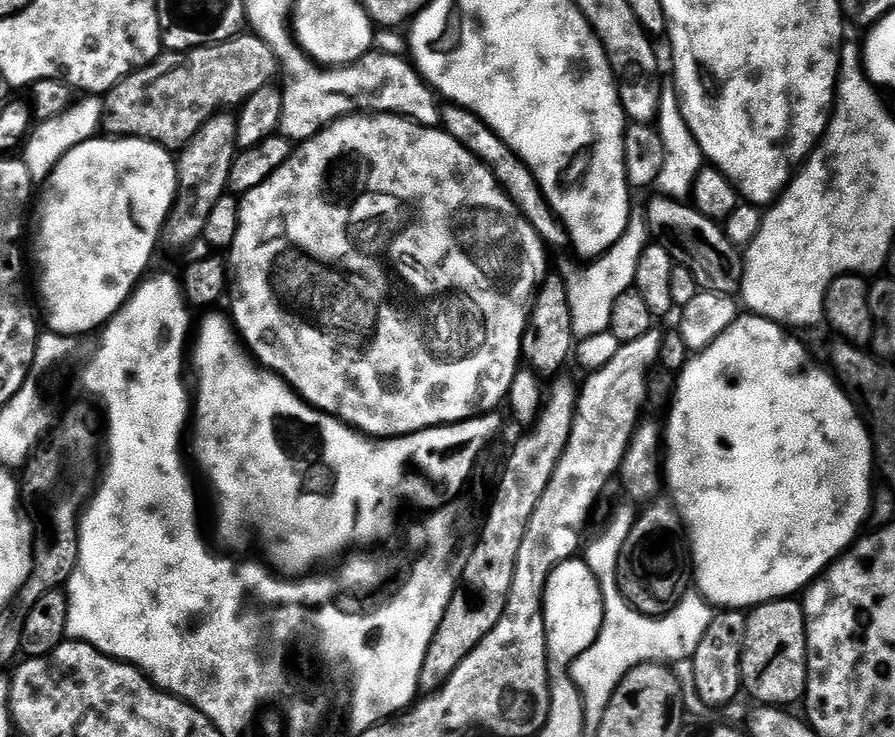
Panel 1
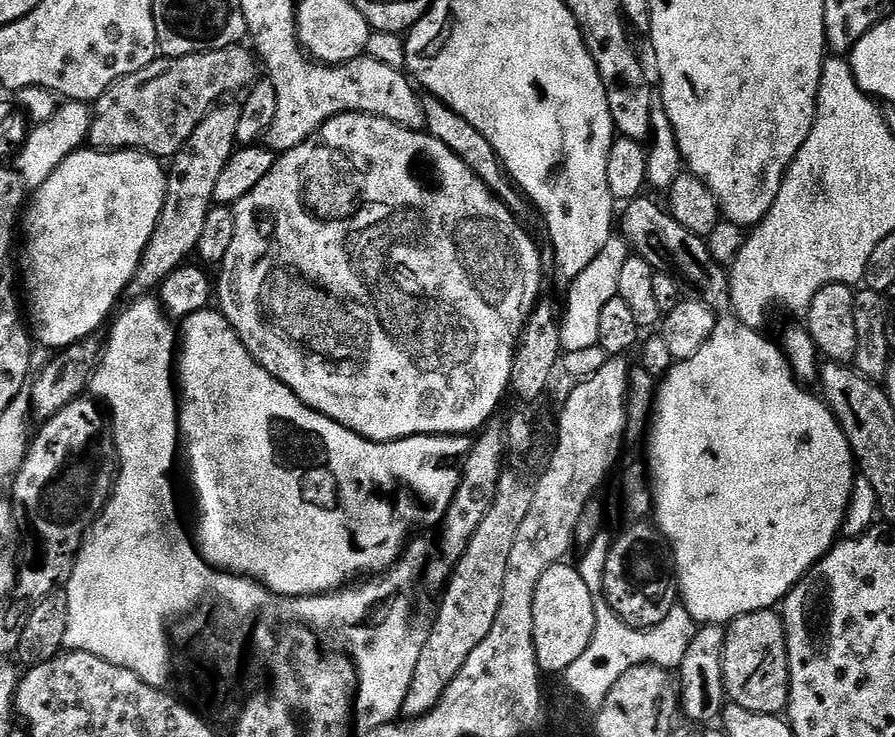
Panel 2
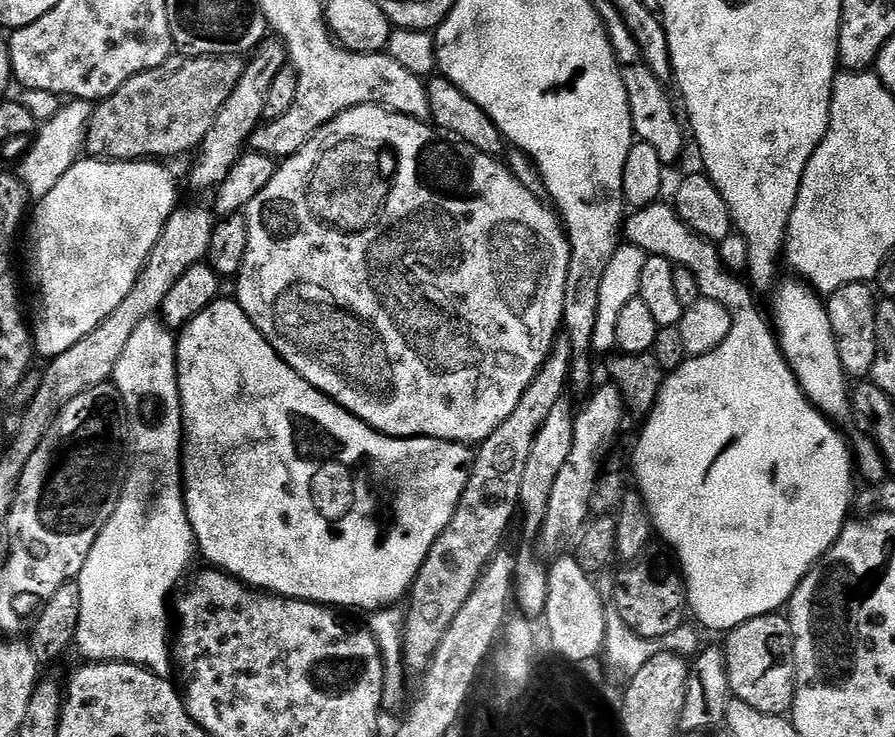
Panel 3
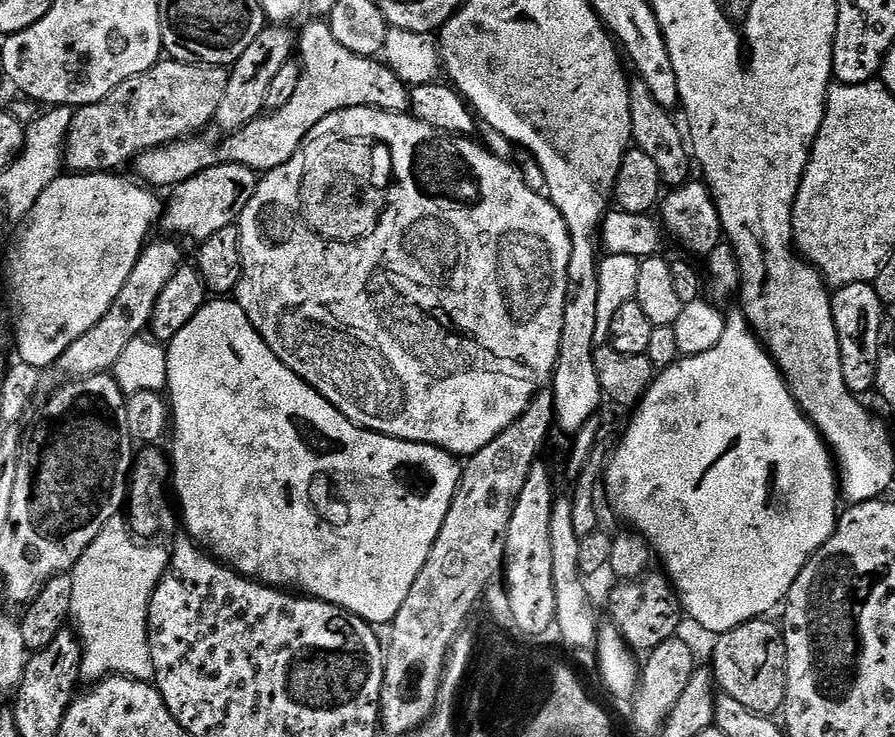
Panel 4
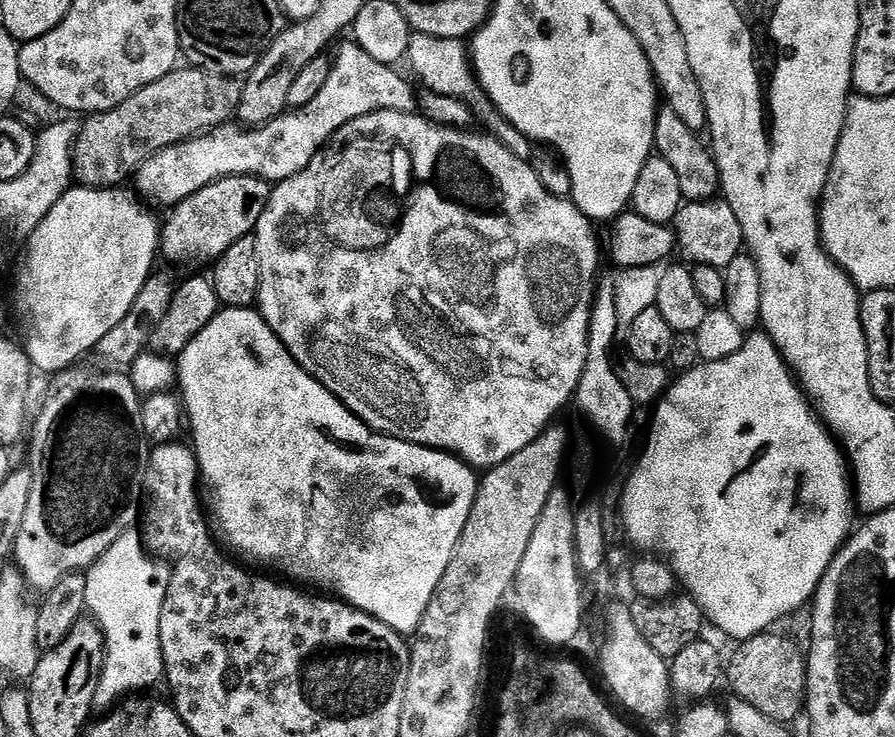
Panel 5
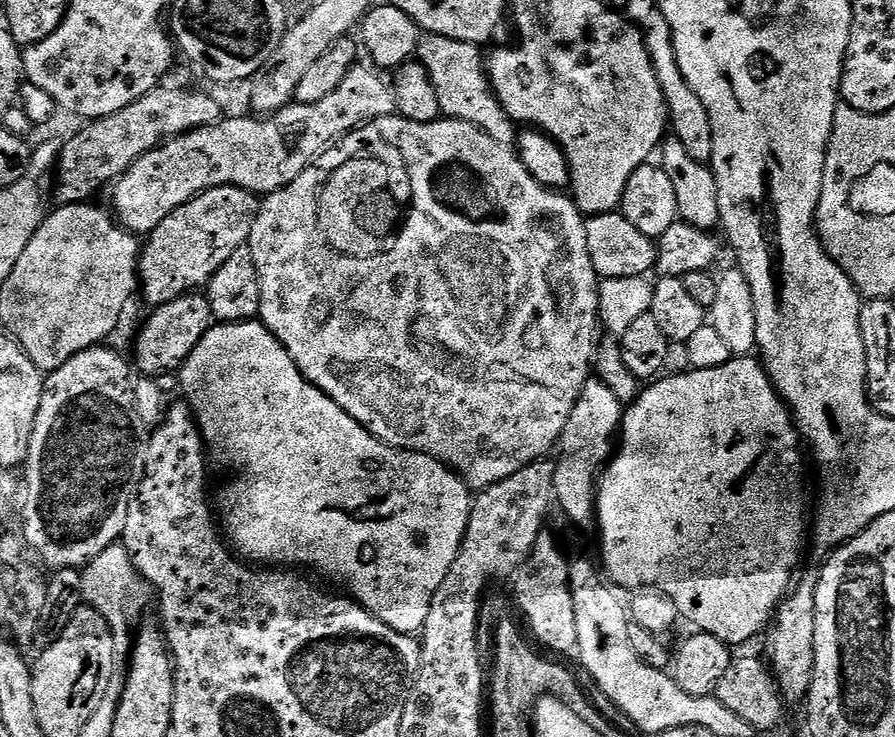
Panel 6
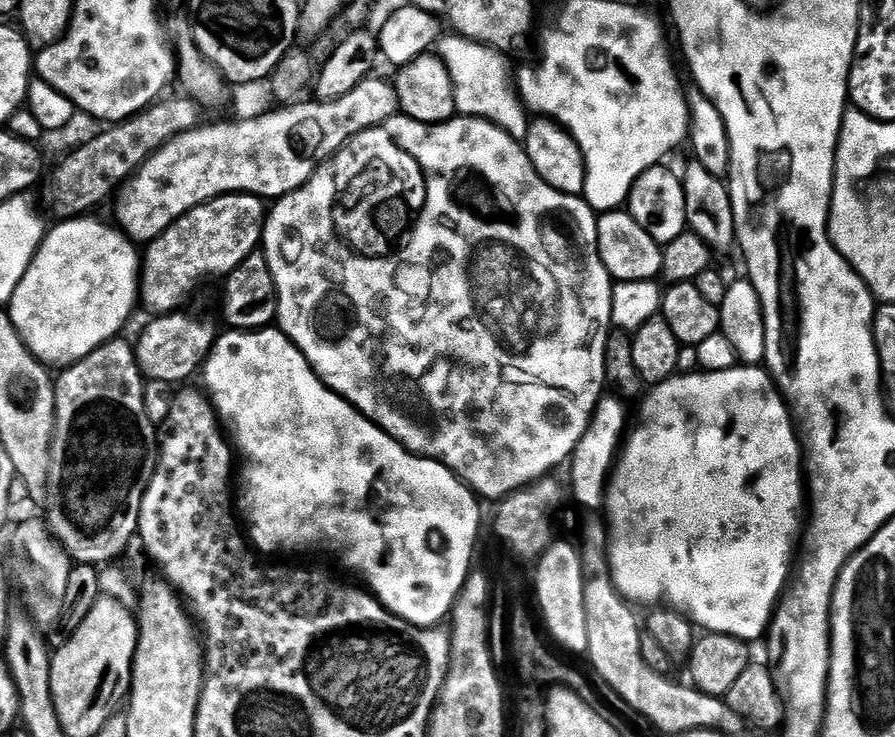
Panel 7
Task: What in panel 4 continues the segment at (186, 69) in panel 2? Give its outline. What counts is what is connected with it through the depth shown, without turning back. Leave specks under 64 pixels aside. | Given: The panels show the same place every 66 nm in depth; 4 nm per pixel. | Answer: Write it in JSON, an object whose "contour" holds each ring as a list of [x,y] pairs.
{"contour":[[[165,59],[112,99],[79,109],[67,141],[71,163],[72,160],[76,163],[75,171],[116,174],[127,169],[124,167],[128,163],[129,167],[139,160],[145,152],[203,133],[200,131],[212,119],[215,121],[221,111],[220,103],[228,92],[229,69],[203,62],[188,63],[192,64]]]}

